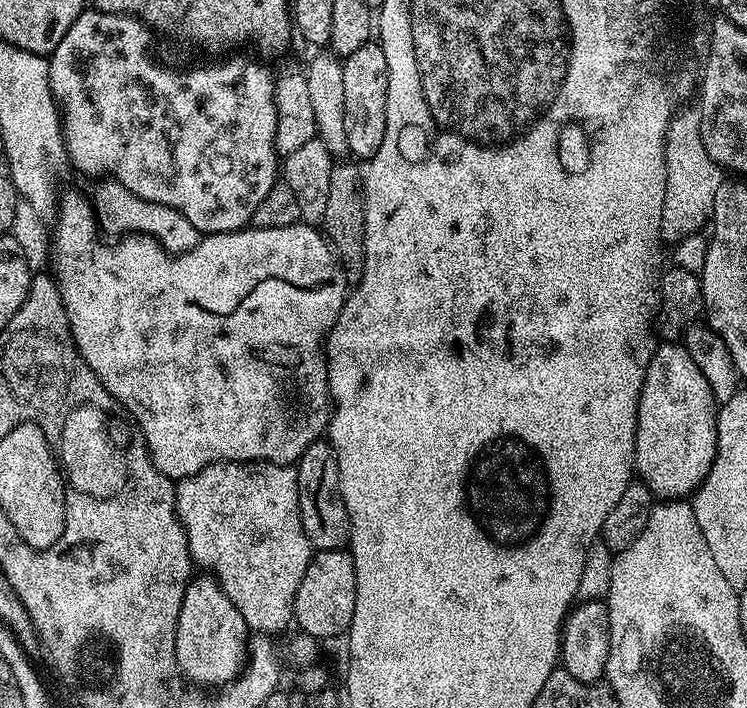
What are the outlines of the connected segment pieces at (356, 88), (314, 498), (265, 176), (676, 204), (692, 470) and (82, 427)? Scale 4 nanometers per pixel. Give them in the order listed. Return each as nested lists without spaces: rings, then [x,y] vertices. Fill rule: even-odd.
[[[378,42],[358,46],[354,54],[343,57],[342,87],[344,87],[346,97],[344,125],[346,126],[348,151],[357,161],[373,160],[386,134],[386,94],[388,93],[386,54]]]
[[[327,439],[314,441],[295,465],[298,478],[298,506],[302,518],[302,530],[306,530],[306,538],[312,543],[313,549],[343,549],[352,535],[350,518],[346,506],[342,502],[342,490],[338,478],[338,462]]]
[[[85,10],[66,30],[66,38],[58,42],[58,46],[50,54],[48,60],[48,77],[52,93],[56,95],[56,103],[62,113],[64,129],[64,147],[67,157],[73,160],[84,172],[105,172],[105,177],[117,180],[126,190],[130,190],[138,198],[155,204],[165,204],[178,214],[190,218],[190,223],[201,234],[214,232],[239,232],[251,225],[254,210],[262,203],[262,198],[270,194],[270,190],[278,182],[282,172],[282,160],[276,151],[276,81],[277,77],[264,64],[251,60],[248,56],[228,54],[217,64],[208,64],[205,68],[188,68],[185,72],[175,72],[172,68],[163,68],[156,64],[152,57],[153,29],[142,23],[136,16],[126,16],[123,12],[102,12]]]
[[[681,111],[674,116],[666,136],[666,202],[662,206],[662,234],[669,245],[675,246],[687,236],[695,236],[700,227],[711,221],[716,211],[714,198],[718,186],[726,179],[725,169],[710,158],[704,141],[702,117],[699,111]]]
[[[661,343],[647,367],[639,398],[633,464],[655,497],[685,499],[700,487],[716,457],[717,411],[718,401],[694,358],[681,343]]]
[[[78,407],[61,423],[58,430],[60,440],[58,444],[56,442],[58,460],[67,485],[84,496],[95,496],[101,500],[116,495],[127,483],[127,449],[121,447],[112,434],[108,417],[107,411],[98,407]]]

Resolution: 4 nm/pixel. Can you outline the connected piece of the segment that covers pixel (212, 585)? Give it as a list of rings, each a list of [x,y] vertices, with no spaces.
[[[211,574],[193,575],[182,598],[182,610],[178,614],[176,627],[176,664],[183,679],[193,680],[196,686],[229,684],[244,671],[249,639],[247,622],[242,614],[238,614],[238,606],[230,602],[216,577]]]

